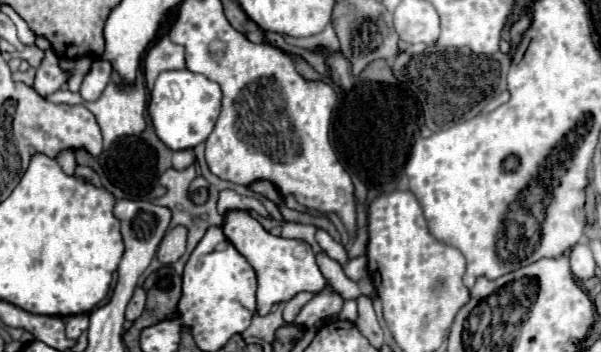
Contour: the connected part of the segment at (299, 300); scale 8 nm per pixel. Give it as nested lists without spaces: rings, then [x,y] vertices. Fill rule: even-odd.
[[[300,292],[298,296],[294,296],[292,300],[288,300],[286,302],[286,306],[284,306],[284,320],[290,324],[290,322],[294,322],[294,318],[298,316],[298,312],[302,310],[302,306],[312,298],[314,294],[310,294],[310,292]]]

